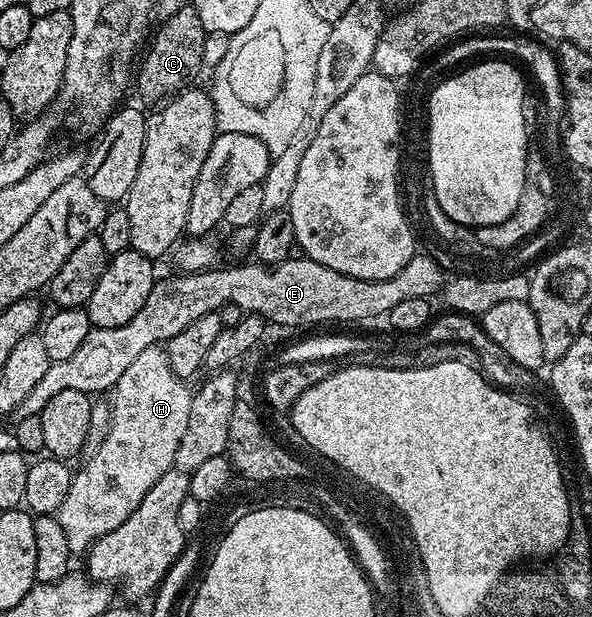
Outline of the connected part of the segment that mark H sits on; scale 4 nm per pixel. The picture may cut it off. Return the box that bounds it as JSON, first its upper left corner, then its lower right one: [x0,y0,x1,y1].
[57,346,192,553]

